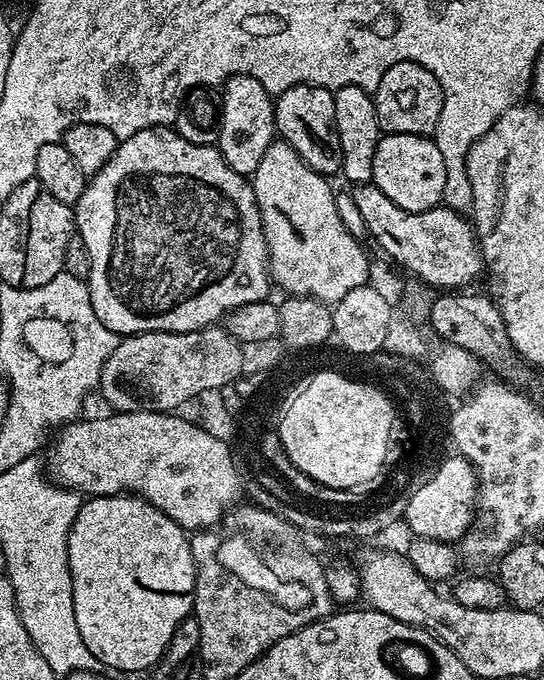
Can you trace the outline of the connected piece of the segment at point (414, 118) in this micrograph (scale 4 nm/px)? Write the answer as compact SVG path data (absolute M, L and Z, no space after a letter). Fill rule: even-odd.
M409 60L394 62L386 74L382 74L382 82L378 82L372 97L381 133L414 134L431 137L438 126L439 115L442 114L442 86L438 86L438 78L430 74L422 66Z

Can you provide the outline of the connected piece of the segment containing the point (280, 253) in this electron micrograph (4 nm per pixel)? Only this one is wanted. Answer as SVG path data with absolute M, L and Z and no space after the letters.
M273 139L258 162L258 170L250 177L250 183L264 227L264 237L268 243L268 271L273 285L276 284L288 296L313 296L332 306L336 301L346 298L350 290L369 283L368 256L364 253L364 244L355 240L346 230L338 214L336 192L331 188L329 177L318 174L298 158L298 154L285 140Z

